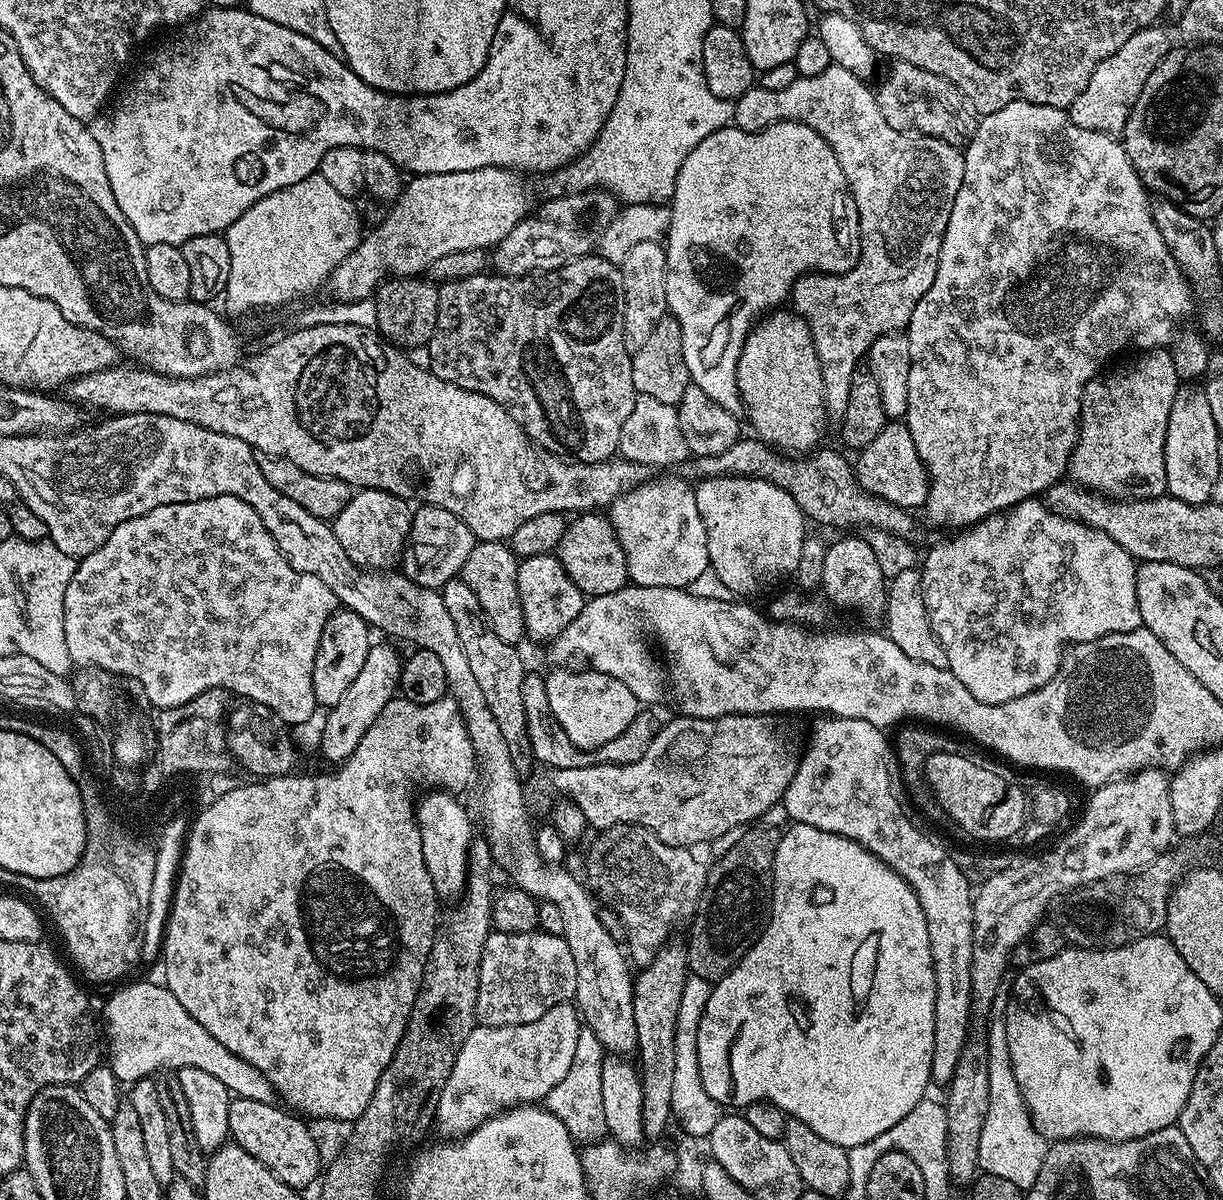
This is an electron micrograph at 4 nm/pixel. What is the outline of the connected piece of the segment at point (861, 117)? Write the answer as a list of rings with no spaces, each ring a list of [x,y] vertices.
[[[832,63],[822,70],[822,74],[801,76],[790,82],[786,90],[766,90],[753,86],[734,102],[735,127],[747,132],[760,132],[766,126],[783,120],[797,120],[799,124],[810,126],[822,134],[830,150],[834,150],[838,162],[842,162],[842,170],[858,206],[860,257],[856,265],[840,276],[801,276],[792,287],[790,297],[791,307],[796,315],[808,323],[814,338],[814,350],[822,366],[824,401],[832,418],[840,417],[846,410],[846,398],[850,398],[850,378],[867,357],[870,346],[886,334],[907,329],[914,306],[918,306],[918,302],[922,302],[922,294],[930,290],[930,282],[934,282],[934,274],[938,270],[938,254],[942,250],[946,222],[950,222],[950,210],[954,206],[954,198],[958,198],[958,186],[962,186],[964,173],[964,154],[957,145],[933,136],[894,130],[894,126],[882,118],[882,110],[878,110],[875,91],[864,84],[867,83],[861,77]]]

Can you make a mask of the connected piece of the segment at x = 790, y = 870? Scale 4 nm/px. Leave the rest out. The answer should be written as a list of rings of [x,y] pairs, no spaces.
[[[795,822],[789,823],[783,829],[778,850],[774,854],[774,886],[772,887],[772,917],[768,920],[768,925],[764,928],[764,933],[756,939],[756,945],[742,957],[742,959],[728,971],[721,980],[712,984],[712,993],[709,1002],[706,1003],[705,1012],[702,1014],[701,1022],[698,1024],[697,1048],[698,1048],[698,1070],[701,1071],[702,1085],[705,1093],[714,1098],[714,1102],[727,1106],[732,1110],[743,1110],[749,1104],[759,1100],[768,1100],[774,1106],[778,1106],[788,1117],[794,1120],[806,1122],[818,1138],[826,1138],[826,1142],[834,1142],[838,1146],[849,1149],[854,1146],[862,1146],[862,1142],[870,1142],[878,1138],[878,1134],[886,1134],[894,1122],[902,1122],[910,1110],[919,1100],[925,1099],[927,1088],[930,1088],[932,1071],[930,1062],[934,1058],[934,994],[936,993],[936,983],[934,982],[934,958],[930,954],[930,934],[926,930],[926,914],[922,914],[922,906],[914,894],[914,890],[901,876],[897,874],[886,862],[882,862],[872,852],[867,852],[858,842],[854,842],[845,836],[830,834],[826,830],[818,830],[814,826],[806,826]]]

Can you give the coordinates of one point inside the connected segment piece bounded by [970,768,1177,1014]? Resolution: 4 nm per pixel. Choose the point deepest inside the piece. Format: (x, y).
(1129, 822)

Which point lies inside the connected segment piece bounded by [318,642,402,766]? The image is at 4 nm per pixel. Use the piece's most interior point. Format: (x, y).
(378, 682)

